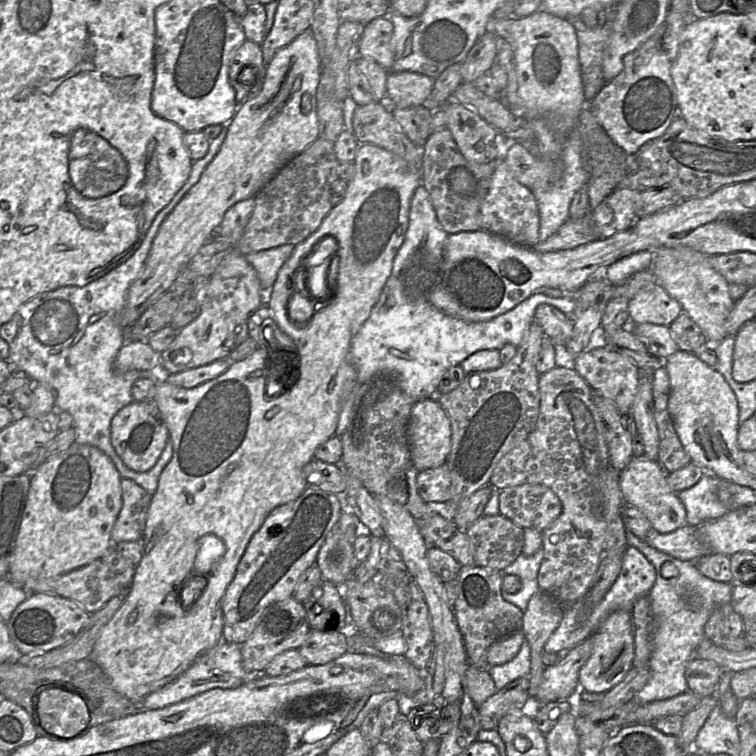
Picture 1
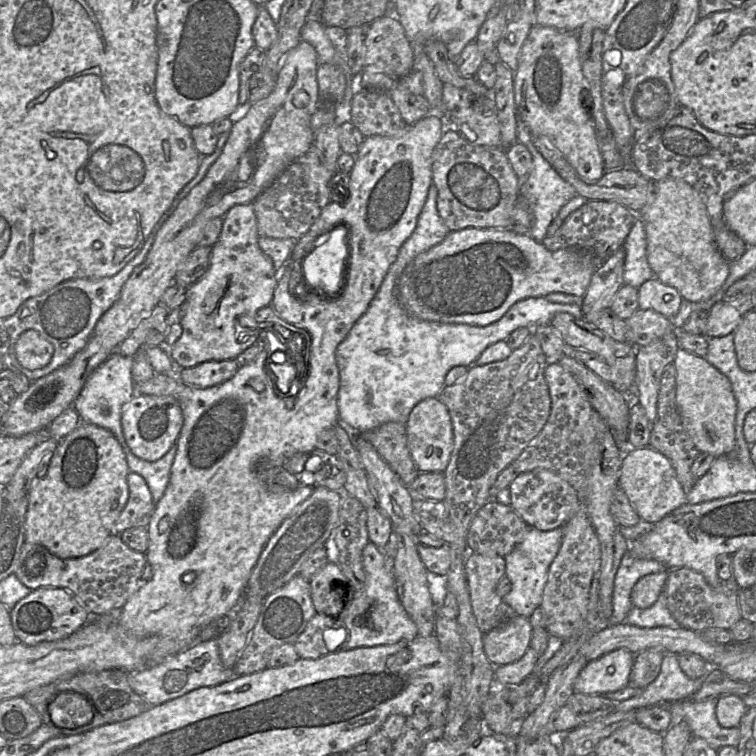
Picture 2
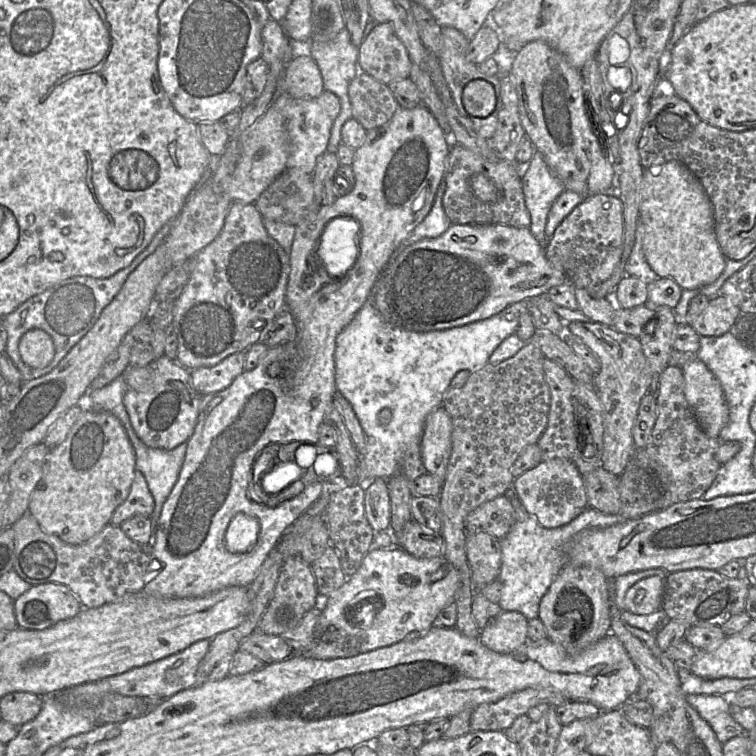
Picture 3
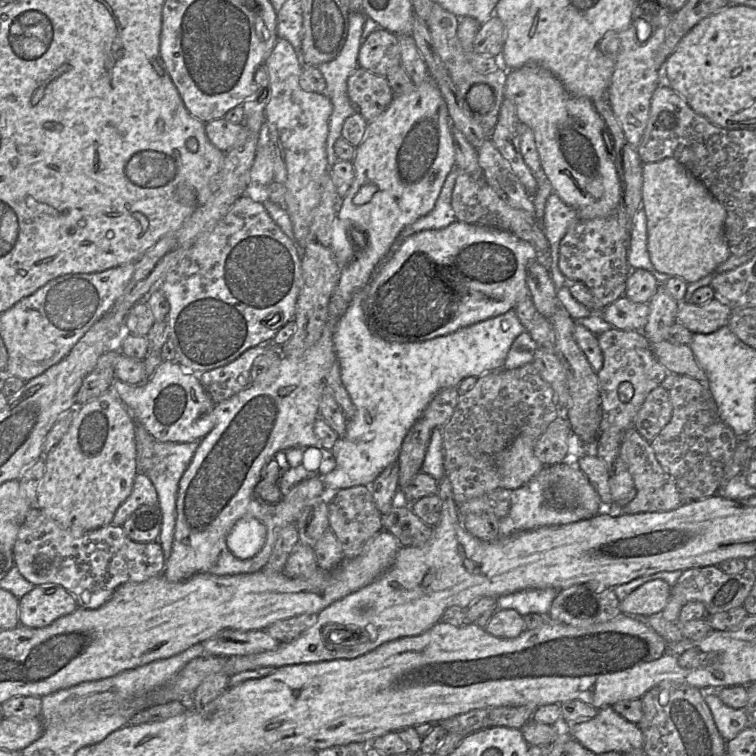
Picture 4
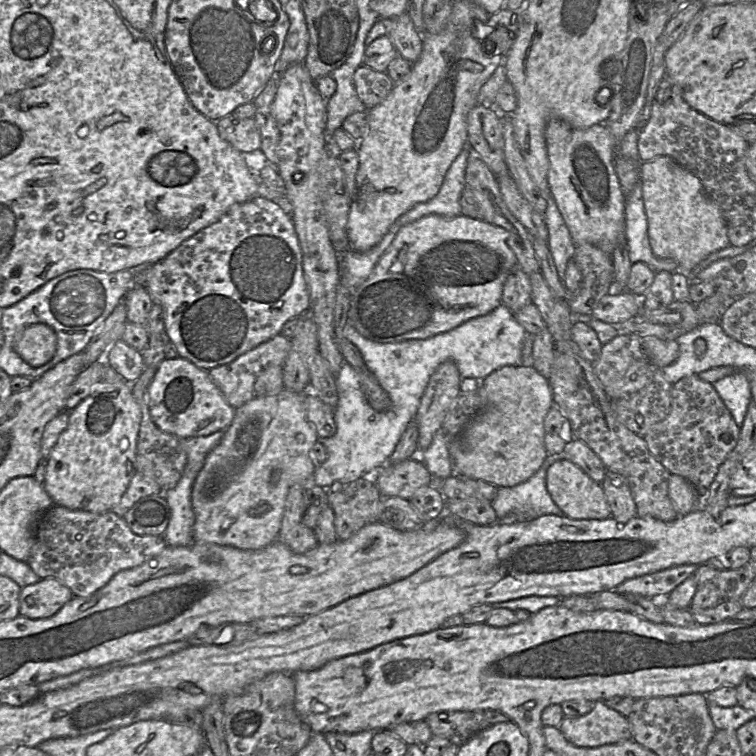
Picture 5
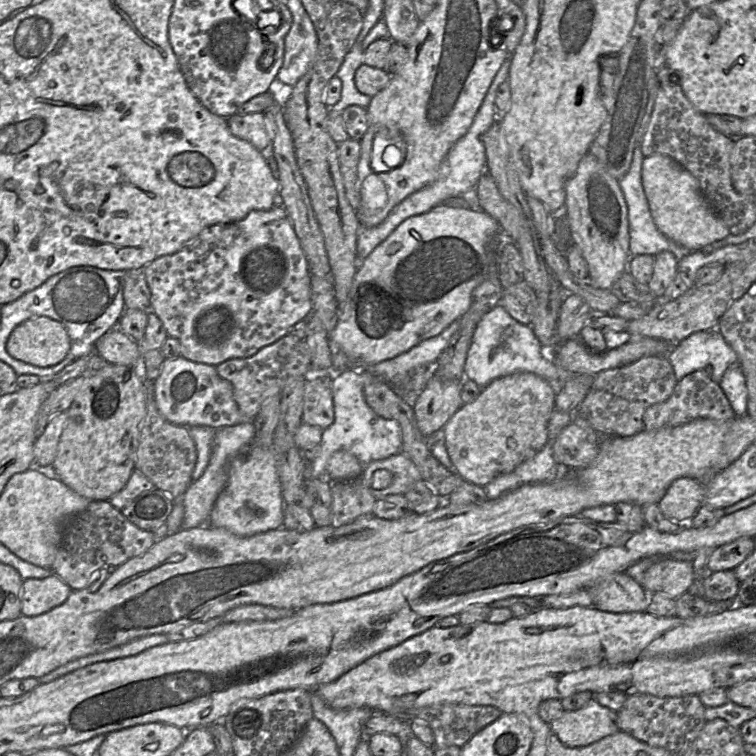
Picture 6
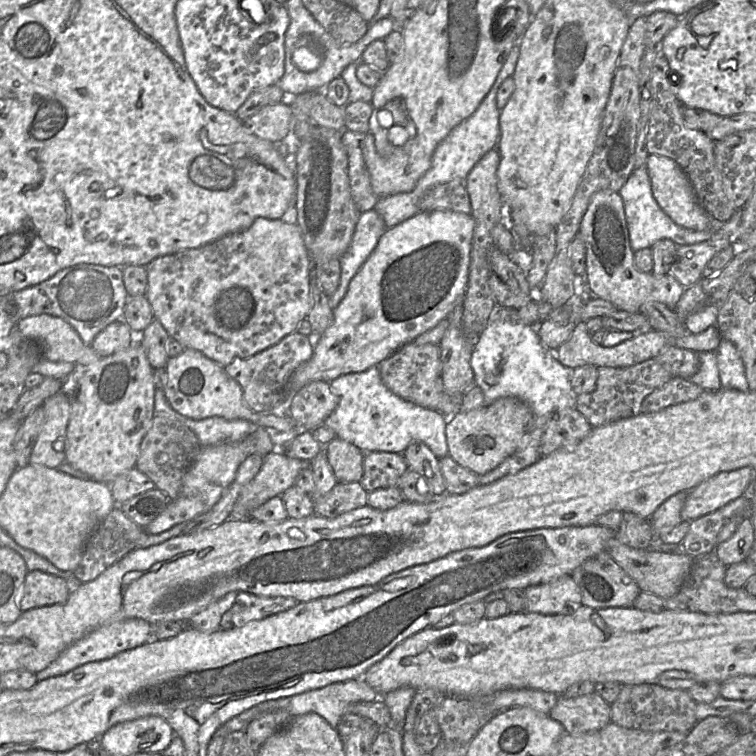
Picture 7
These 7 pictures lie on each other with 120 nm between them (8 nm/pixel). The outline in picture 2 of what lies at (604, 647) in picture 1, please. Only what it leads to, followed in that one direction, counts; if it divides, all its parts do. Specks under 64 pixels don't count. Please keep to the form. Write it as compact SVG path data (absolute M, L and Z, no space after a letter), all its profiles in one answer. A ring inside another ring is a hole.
M620 648L587 662L574 681L574 693L603 695L625 688L634 660L632 652Z

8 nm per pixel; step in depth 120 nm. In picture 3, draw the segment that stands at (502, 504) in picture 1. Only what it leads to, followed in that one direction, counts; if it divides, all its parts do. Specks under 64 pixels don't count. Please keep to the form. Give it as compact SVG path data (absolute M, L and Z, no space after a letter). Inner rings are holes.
M554 458L543 460L513 481L512 488L528 513L535 516L545 528L564 526L588 506L583 477L573 461Z

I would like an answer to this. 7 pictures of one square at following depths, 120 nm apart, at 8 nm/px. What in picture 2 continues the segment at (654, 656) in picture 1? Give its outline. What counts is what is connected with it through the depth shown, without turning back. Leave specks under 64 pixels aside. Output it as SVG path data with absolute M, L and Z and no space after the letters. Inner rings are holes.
M665 588L651 607L645 609L633 607L625 623L641 628L682 628L668 609ZM665 653L656 679L638 695L617 702L616 711L637 710L690 699L703 682L704 678L691 679L683 672L677 654Z

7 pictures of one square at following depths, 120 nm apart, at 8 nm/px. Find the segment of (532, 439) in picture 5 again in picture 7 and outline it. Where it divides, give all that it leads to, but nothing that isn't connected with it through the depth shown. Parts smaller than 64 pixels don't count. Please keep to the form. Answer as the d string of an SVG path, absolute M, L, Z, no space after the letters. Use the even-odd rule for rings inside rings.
M514 397L499 398L475 410L461 410L447 419L448 456L477 475L484 475L517 450L532 419L530 407Z

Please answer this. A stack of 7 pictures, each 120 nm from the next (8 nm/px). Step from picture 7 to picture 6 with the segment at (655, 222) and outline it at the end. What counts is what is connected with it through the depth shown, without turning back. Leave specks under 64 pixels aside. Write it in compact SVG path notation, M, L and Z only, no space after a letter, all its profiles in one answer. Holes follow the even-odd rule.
M637 145L634 149L631 166L628 172L619 179L619 185L626 201L628 210L630 255L637 256L641 254L649 254L656 256L663 251L669 251L679 261L682 257L690 253L691 250L688 250L668 239L657 229L651 216L649 204L642 185L642 163L644 158L645 157L641 152L640 146Z

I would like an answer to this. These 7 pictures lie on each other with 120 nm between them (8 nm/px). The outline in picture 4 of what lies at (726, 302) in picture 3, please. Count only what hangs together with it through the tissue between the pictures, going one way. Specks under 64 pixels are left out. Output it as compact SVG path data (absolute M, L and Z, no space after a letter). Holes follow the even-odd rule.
M717 296L703 304L686 301L677 303L675 322L685 326L692 333L709 334L727 326L732 309Z

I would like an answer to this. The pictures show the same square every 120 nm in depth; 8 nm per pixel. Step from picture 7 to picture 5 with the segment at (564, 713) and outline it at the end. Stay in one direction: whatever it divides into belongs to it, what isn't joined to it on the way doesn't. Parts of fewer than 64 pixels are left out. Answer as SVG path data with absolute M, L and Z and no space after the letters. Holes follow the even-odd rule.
M604 701L594 702L591 711L583 716L564 716L558 728L578 747L599 747L632 739L627 717L609 708Z

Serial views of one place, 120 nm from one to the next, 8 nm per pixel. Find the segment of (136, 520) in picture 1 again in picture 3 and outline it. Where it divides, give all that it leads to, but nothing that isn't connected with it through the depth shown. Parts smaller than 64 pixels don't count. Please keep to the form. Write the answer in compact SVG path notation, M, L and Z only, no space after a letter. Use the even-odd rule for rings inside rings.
M136 470L131 490L126 500L114 511L110 523L120 526L125 520L143 515L151 517L154 510L154 498L148 488L144 475Z

